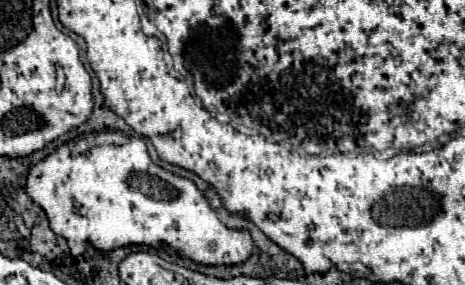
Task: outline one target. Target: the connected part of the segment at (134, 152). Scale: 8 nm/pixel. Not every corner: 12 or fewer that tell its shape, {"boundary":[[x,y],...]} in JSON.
{"boundary":[[143,139],[29,171],[69,247],[169,245],[199,265],[255,249]]}

